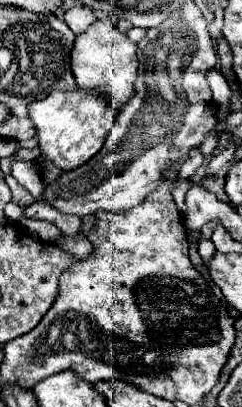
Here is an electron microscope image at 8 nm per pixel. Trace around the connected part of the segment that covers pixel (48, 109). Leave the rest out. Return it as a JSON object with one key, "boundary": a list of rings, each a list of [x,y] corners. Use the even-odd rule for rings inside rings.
{"boundary":[[[75,88],[51,92],[51,96],[31,102],[29,118],[37,128],[41,156],[65,172],[75,170],[93,158],[107,140],[107,132],[111,132],[119,114],[115,104],[101,98],[103,96],[99,96],[99,92],[81,92],[81,88]]]}

